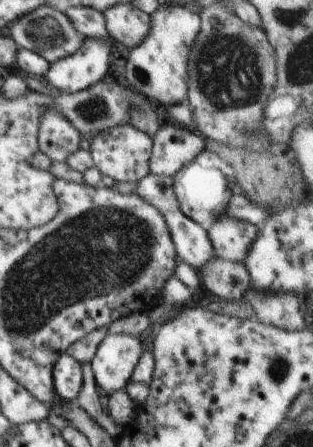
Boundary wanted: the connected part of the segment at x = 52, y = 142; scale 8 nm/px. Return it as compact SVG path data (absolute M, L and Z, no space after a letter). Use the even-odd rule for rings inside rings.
M48 111L40 119L39 145L52 163L66 163L72 153L79 150L82 135L56 111Z

